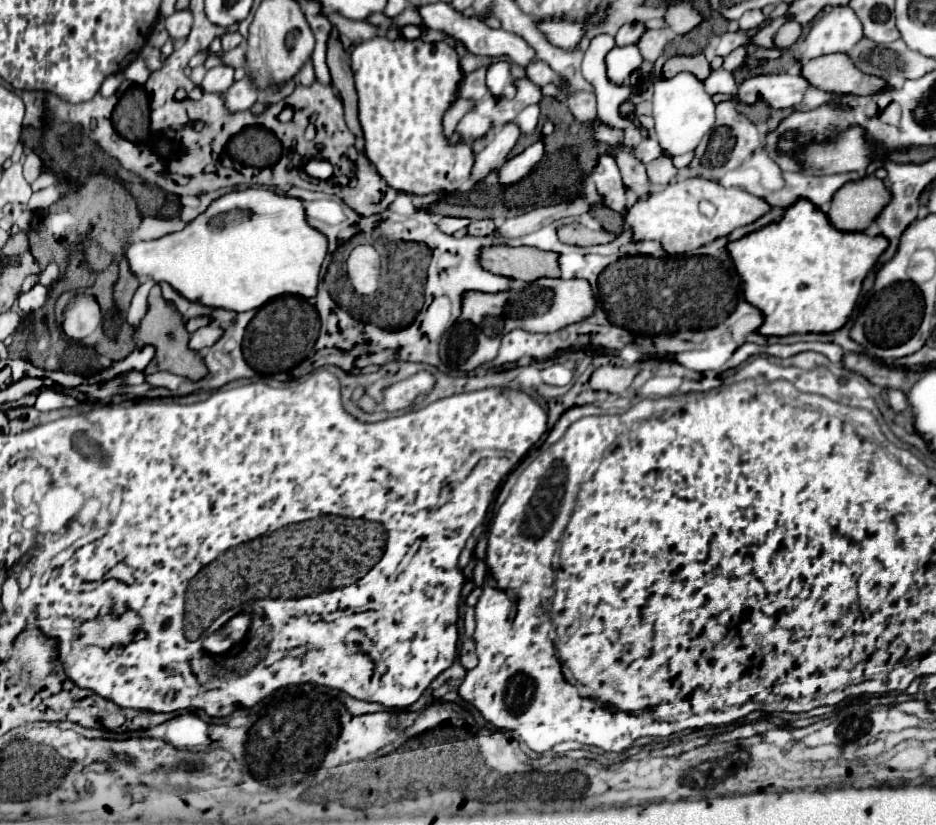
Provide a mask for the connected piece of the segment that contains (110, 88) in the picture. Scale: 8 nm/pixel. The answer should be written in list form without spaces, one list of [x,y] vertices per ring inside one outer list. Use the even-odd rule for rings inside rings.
[[[123,73],[109,75],[109,77],[103,81],[103,85],[101,85],[99,93],[101,93],[103,97],[111,97],[111,95],[115,95],[115,91],[117,91],[117,87],[119,87],[119,83],[121,83],[123,79],[125,79],[125,77],[123,77]]]

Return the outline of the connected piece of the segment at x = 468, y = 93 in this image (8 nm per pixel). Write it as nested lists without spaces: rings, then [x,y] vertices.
[[[479,67],[471,73],[463,73],[463,79],[457,87],[457,97],[471,99],[471,101],[479,101],[481,97],[485,97],[487,95],[485,73],[487,73],[487,67]]]

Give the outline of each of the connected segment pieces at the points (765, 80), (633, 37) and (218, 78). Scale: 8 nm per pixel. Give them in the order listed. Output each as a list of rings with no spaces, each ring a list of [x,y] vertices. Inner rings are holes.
[[[755,75],[739,83],[735,95],[739,103],[753,105],[757,101],[755,93],[759,93],[771,109],[779,111],[797,105],[809,87],[811,85],[801,75]]]
[[[629,23],[629,25],[623,25],[617,35],[615,35],[615,43],[617,47],[625,47],[625,45],[635,45],[639,41],[639,37],[643,35],[645,31],[645,25],[643,23]]]
[[[217,65],[211,67],[201,83],[201,89],[205,85],[205,91],[209,93],[225,93],[233,83],[233,67],[229,65]]]

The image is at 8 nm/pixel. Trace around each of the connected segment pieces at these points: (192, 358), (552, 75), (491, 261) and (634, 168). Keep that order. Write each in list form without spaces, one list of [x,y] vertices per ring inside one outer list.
[[[155,285],[149,293],[149,309],[145,313],[145,317],[139,323],[137,329],[137,345],[153,345],[157,349],[153,361],[145,367],[143,373],[155,373],[155,371],[169,371],[175,375],[181,375],[185,379],[191,381],[199,381],[207,375],[207,365],[203,361],[201,351],[191,351],[187,347],[191,333],[185,329],[185,319],[183,315],[175,309],[175,305],[167,299],[163,299],[161,295],[161,287]]]
[[[531,61],[527,67],[525,67],[525,73],[527,73],[527,79],[533,81],[537,87],[543,87],[547,83],[555,83],[559,85],[559,77],[555,71],[551,71],[551,67],[543,61]]]
[[[491,245],[481,249],[481,267],[493,275],[535,281],[537,277],[559,277],[557,253],[535,247]]]
[[[615,149],[615,161],[619,163],[623,185],[629,187],[637,197],[645,197],[645,193],[649,193],[649,179],[645,173],[645,165],[633,155],[633,149]]]

